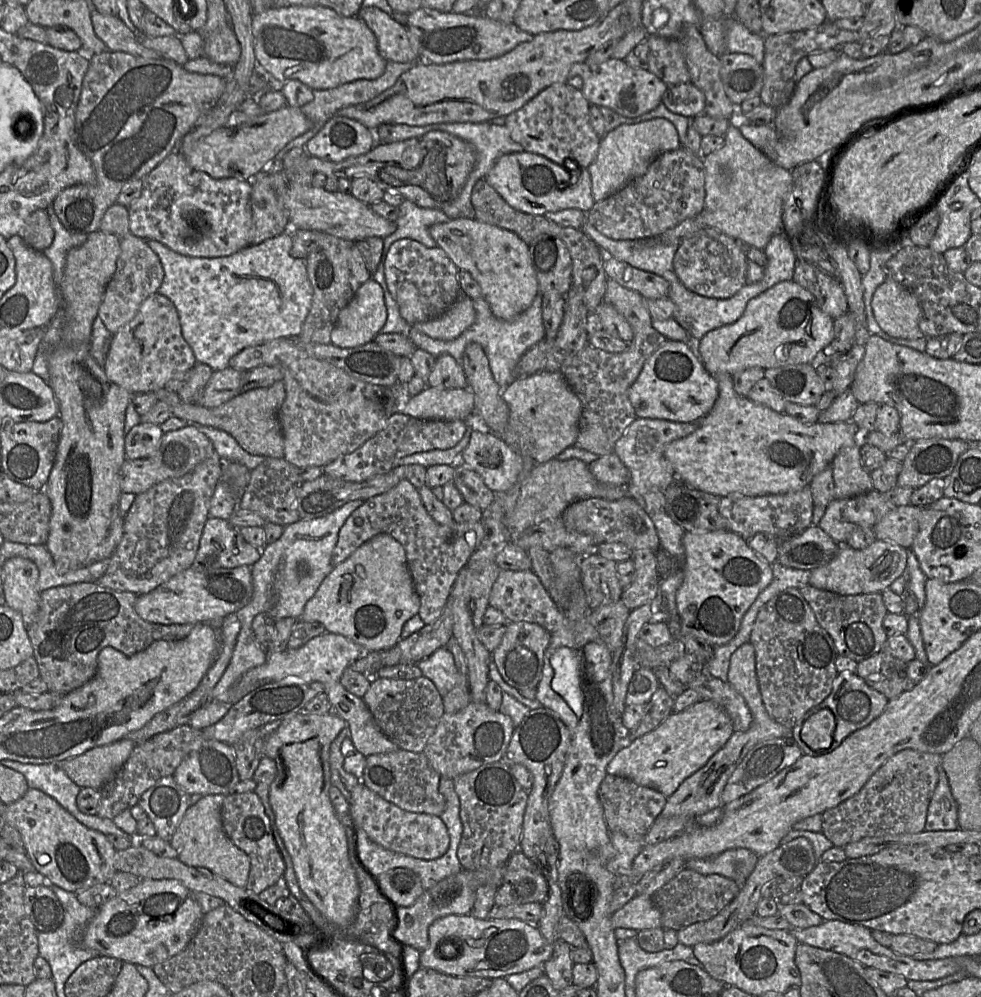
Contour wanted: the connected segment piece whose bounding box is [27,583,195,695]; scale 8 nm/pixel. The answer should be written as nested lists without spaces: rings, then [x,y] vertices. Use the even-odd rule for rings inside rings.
[[[77,583],[68,586],[59,586],[47,589],[40,594],[40,607],[34,622],[27,627],[28,635],[33,647],[33,657],[36,659],[40,677],[48,686],[48,691],[66,695],[75,689],[80,688],[95,677],[98,670],[98,654],[105,647],[113,647],[125,655],[134,655],[148,648],[153,642],[159,640],[180,640],[189,635],[195,624],[170,624],[163,625],[143,620],[135,611],[134,605],[137,595],[128,591],[116,591],[102,587],[96,583]]]

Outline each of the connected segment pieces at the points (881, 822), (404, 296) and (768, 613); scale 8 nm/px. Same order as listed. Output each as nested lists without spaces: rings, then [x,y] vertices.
[[[913,749],[894,754],[869,778],[858,793],[821,814],[821,832],[833,846],[843,848],[866,837],[925,831],[927,810],[938,783],[938,766],[941,761],[940,754]]]
[[[409,238],[394,241],[384,260],[388,290],[397,302],[401,316],[411,325],[435,319],[454,304],[461,294],[458,271],[442,248],[428,248]]]
[[[788,588],[762,606],[749,642],[755,649],[756,673],[765,709],[773,720],[792,729],[832,690],[839,674],[835,666],[838,652],[834,642],[819,625],[798,588]]]

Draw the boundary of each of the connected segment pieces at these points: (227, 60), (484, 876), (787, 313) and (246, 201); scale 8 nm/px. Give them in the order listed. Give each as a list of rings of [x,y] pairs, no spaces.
[[[229,24],[204,40],[204,57],[215,63],[234,67],[240,55],[240,44]]]
[[[503,867],[476,871],[462,869],[460,872],[446,877],[433,887],[426,889],[411,906],[399,908],[399,923],[393,931],[393,937],[403,946],[412,946],[420,952],[424,951],[429,944],[428,928],[432,922],[448,915],[470,914],[476,889],[485,884],[499,887],[502,878]]]
[[[792,280],[779,282],[752,298],[744,313],[734,323],[726,324],[706,333],[698,344],[698,357],[711,374],[735,373],[751,367],[763,369],[811,363],[816,354],[834,338],[834,319],[824,313],[812,294]]]
[[[173,152],[142,179],[141,194],[127,207],[130,231],[145,240],[158,241],[182,255],[206,258],[229,256],[251,243],[252,186],[252,180],[212,178],[193,169],[179,152]]]

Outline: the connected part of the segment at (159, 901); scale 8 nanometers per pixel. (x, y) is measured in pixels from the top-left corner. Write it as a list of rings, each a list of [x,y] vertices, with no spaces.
[[[140,879],[139,883],[107,901],[87,926],[83,943],[99,952],[100,956],[117,958],[135,965],[153,967],[155,964],[180,953],[197,932],[203,912],[186,886],[176,879]]]

